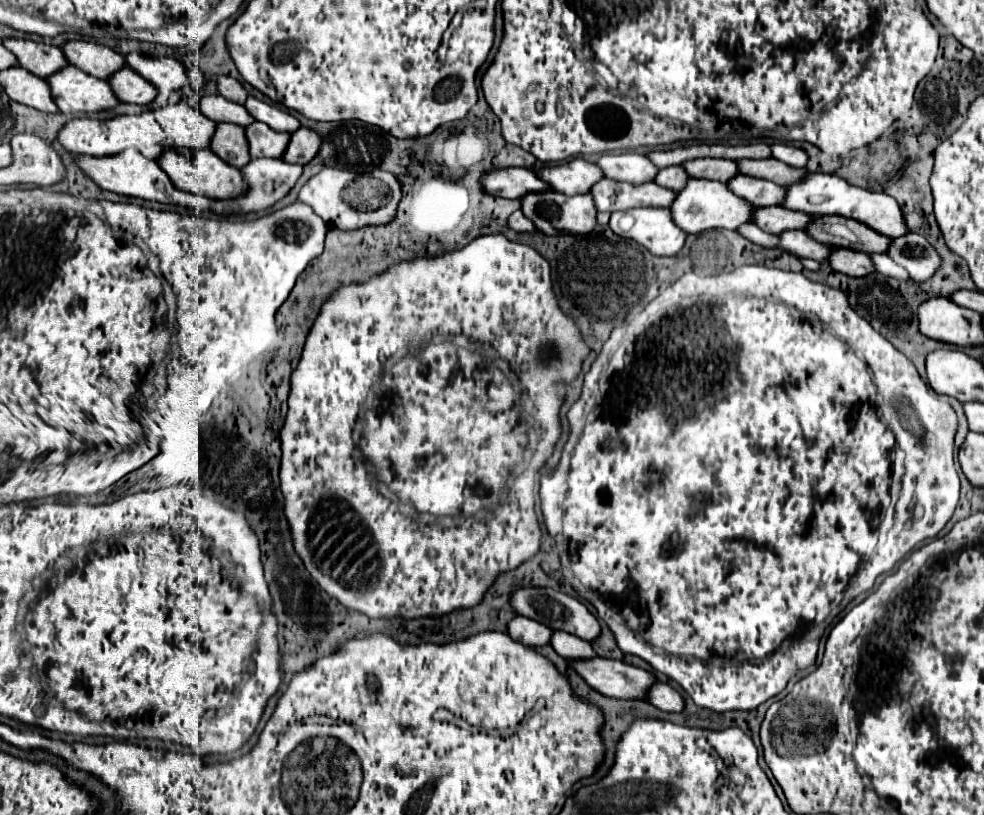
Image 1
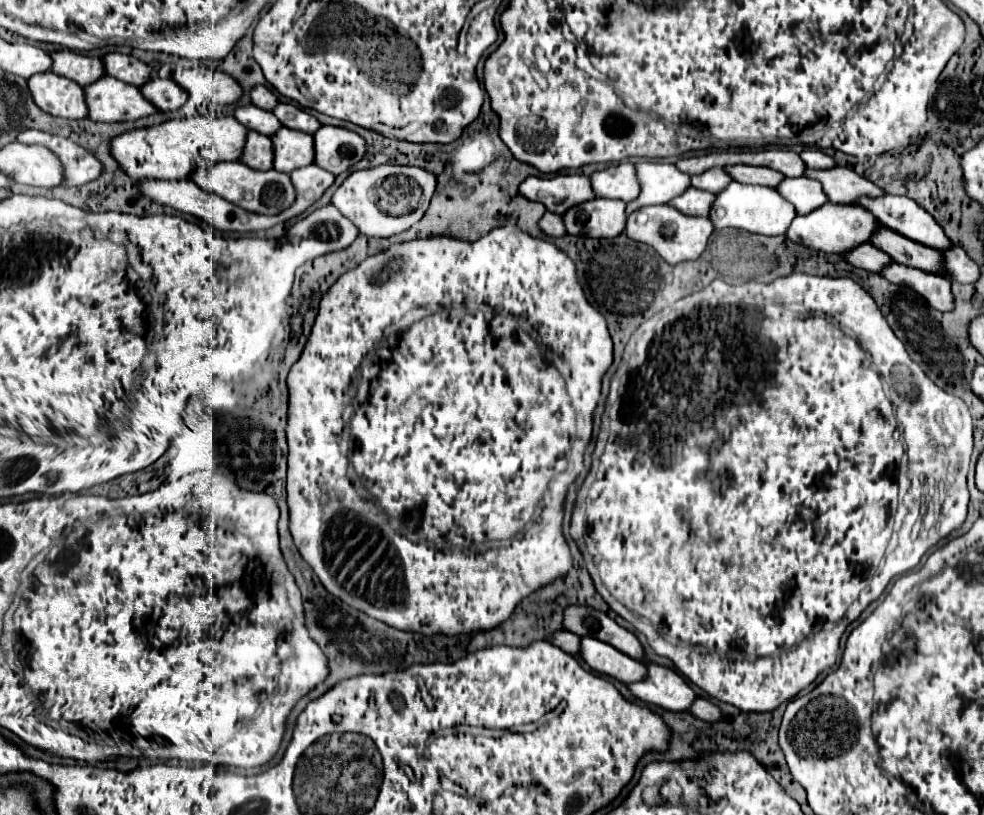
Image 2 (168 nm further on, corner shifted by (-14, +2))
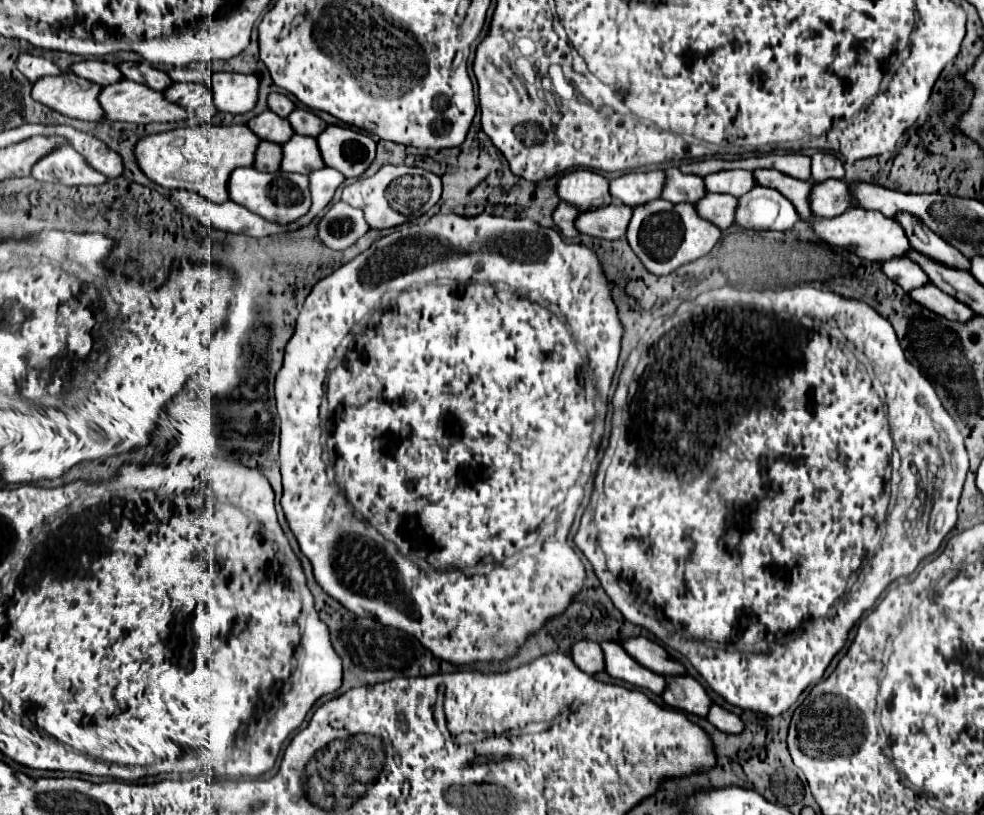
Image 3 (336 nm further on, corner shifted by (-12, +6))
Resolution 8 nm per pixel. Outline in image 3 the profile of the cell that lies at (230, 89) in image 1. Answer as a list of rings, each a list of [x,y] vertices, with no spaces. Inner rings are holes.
[[[271,94],[267,102],[269,102],[269,110],[273,110],[275,114],[285,116],[285,118],[295,110],[295,104],[283,94]]]

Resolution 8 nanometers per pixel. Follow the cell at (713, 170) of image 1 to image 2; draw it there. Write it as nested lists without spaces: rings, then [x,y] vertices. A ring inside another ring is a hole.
[[[737,164],[737,166],[725,166],[727,174],[731,174],[733,180],[741,182],[741,184],[759,184],[759,186],[769,186],[775,188],[781,180],[783,174],[771,170],[771,168],[761,168],[761,166],[745,166],[745,164]]]

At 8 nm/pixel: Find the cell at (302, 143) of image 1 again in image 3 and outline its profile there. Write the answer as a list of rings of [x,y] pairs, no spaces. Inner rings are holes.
[[[327,126],[317,136],[317,142],[325,164],[345,174],[345,178],[363,176],[375,160],[373,138],[351,128]]]

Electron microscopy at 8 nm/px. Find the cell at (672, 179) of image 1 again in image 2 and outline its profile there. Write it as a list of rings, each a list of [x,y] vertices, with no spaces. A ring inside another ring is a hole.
[[[711,168],[705,170],[703,174],[691,176],[691,186],[699,188],[699,190],[707,190],[707,192],[719,192],[723,190],[723,186],[727,186],[731,182],[731,178],[727,176],[727,172],[723,168]]]

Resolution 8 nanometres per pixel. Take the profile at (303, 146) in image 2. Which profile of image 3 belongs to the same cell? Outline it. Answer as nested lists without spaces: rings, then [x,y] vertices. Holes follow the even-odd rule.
[[[295,134],[289,142],[283,144],[283,172],[301,172],[307,176],[319,168],[325,168],[325,162],[321,158],[315,138]]]

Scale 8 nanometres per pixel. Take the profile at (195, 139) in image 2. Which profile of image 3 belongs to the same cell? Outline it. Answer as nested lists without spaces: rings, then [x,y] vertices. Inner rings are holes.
[[[201,124],[145,136],[137,144],[135,156],[143,174],[167,190],[189,190],[211,202],[227,202],[227,180],[231,172],[241,166],[253,166],[259,142],[261,140],[247,126]]]

